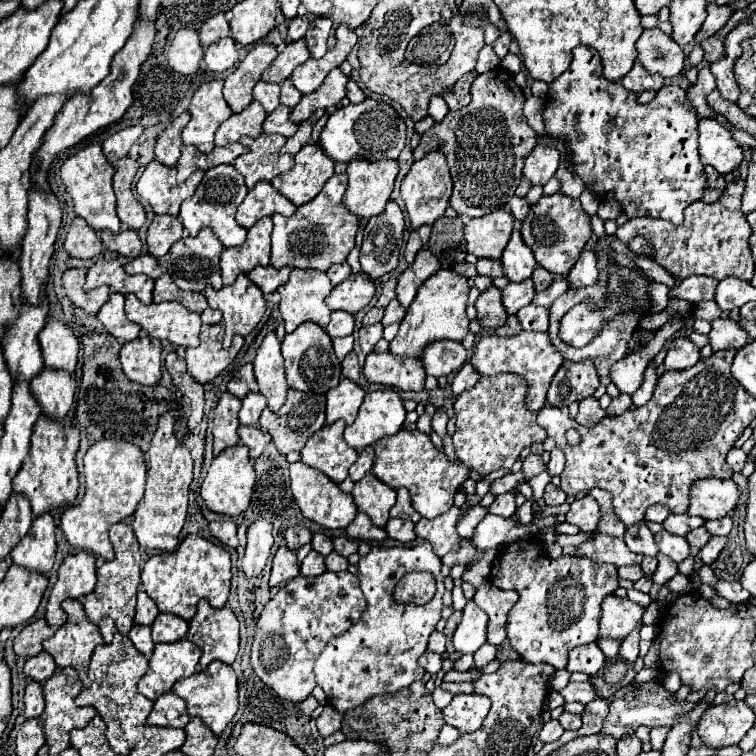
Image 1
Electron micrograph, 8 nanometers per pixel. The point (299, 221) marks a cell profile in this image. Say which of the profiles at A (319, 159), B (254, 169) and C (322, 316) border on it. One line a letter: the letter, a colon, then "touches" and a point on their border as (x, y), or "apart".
A: touches (318, 193)
B: apart
C: touches (303, 268)

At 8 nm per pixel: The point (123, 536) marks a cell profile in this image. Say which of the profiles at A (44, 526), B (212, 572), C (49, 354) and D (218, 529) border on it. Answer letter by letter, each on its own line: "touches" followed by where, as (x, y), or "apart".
A: apart
B: touches (143, 588)
C: apart
D: apart

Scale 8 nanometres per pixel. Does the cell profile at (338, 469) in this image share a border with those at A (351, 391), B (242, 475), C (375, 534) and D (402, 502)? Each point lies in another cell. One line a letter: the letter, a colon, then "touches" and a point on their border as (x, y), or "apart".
A: touches (336, 421)
B: apart
C: apart
D: apart

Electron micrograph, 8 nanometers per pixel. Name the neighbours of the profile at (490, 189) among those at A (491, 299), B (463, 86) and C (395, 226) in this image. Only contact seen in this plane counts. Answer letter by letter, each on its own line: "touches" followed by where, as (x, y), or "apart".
A: apart
B: touches (470, 96)
C: apart

